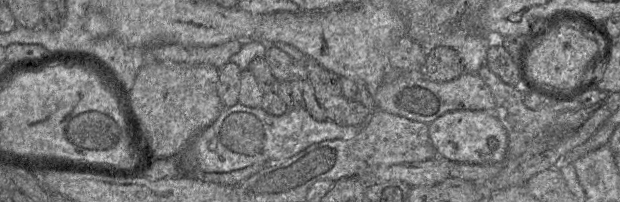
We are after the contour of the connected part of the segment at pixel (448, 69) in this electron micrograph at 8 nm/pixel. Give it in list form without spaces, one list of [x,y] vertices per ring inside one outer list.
[[[438,46],[431,49],[419,70],[422,78],[433,82],[448,82],[464,73],[459,54],[452,48]]]

